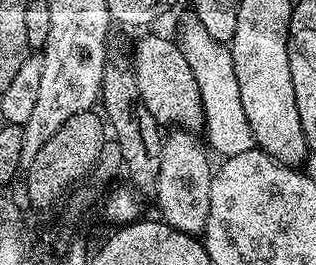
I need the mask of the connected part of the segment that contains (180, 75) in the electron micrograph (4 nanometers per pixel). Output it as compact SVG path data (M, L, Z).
M143 33L139 40L135 43L135 52L131 55L131 63L129 62L129 70L132 75L135 76L135 80L137 81L137 93L141 93L141 101L145 101L145 109L149 109L149 113L155 119L155 122L160 125L170 125L175 129L182 129L184 131L190 131L192 133L198 132L200 128L204 126L203 119L203 111L202 111L202 103L201 103L201 95L198 93L196 78L193 77L193 72L189 69L189 64L185 61L184 54L181 53L181 49L179 48L178 42L174 38L166 39L163 35L147 35L151 33Z

